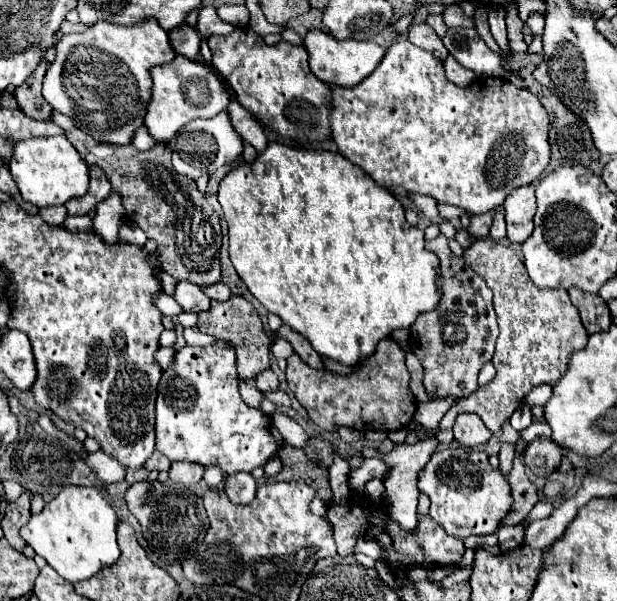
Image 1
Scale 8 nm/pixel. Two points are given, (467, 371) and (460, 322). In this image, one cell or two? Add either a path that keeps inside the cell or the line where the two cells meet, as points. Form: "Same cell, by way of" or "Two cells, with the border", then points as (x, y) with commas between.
Same cell, by way of (470, 370), (470, 352), (471, 336), (467, 322)

